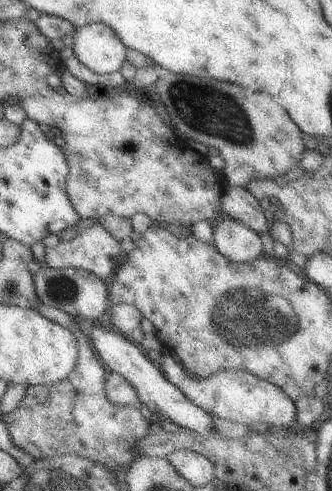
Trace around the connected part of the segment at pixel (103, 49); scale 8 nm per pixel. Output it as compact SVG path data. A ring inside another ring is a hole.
M90 23L80 27L74 34L75 57L98 74L119 71L125 61L127 48L109 25Z

